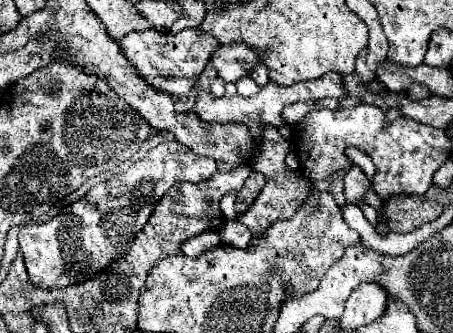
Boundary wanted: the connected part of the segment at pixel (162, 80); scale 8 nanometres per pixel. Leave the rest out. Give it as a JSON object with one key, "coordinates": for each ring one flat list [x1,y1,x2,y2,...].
{"coordinates":[[154,29,130,31,120,41,122,53,136,65,138,73,156,89,172,95,184,95,194,87,198,75,204,71,216,47,220,47,218,41,212,35,206,35,198,29,184,29,180,33,162,33]]}

